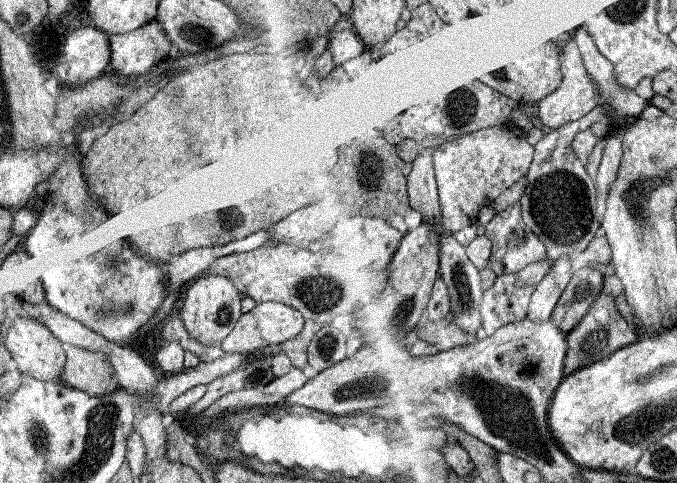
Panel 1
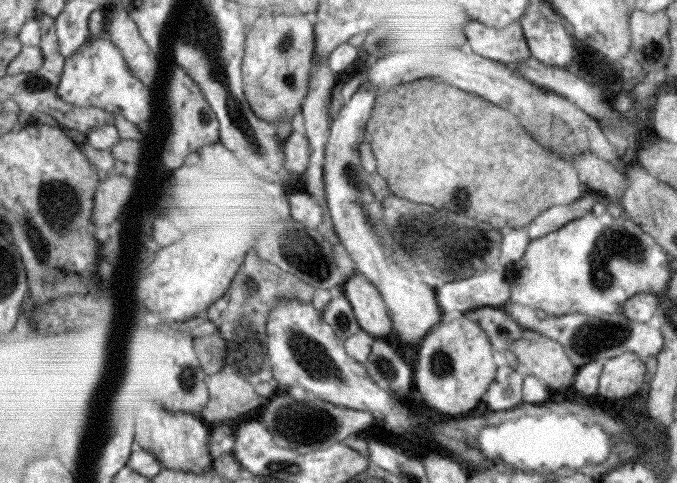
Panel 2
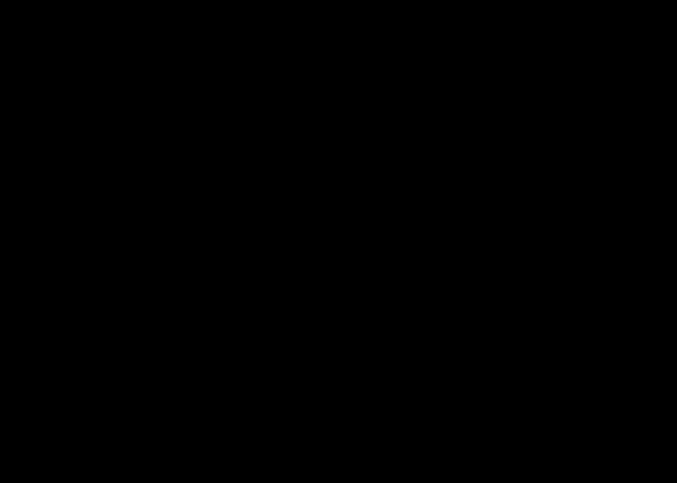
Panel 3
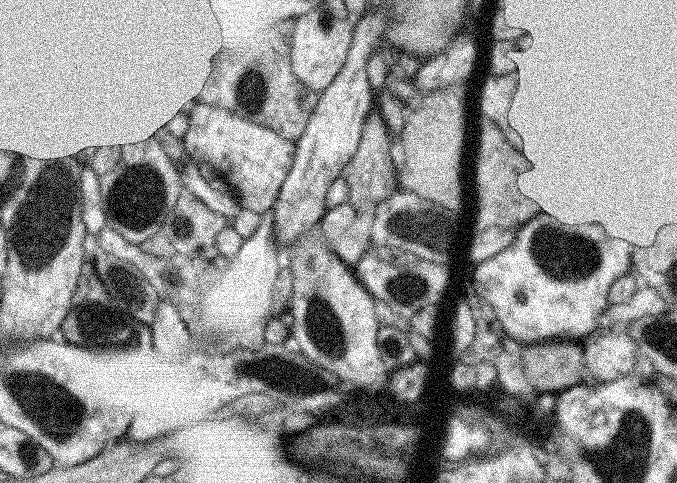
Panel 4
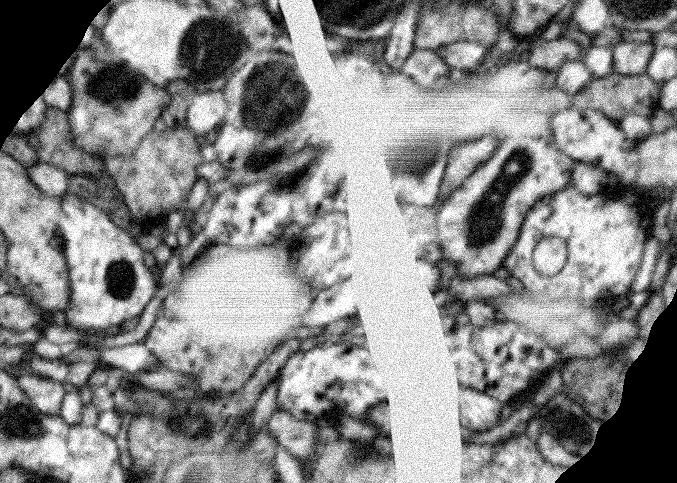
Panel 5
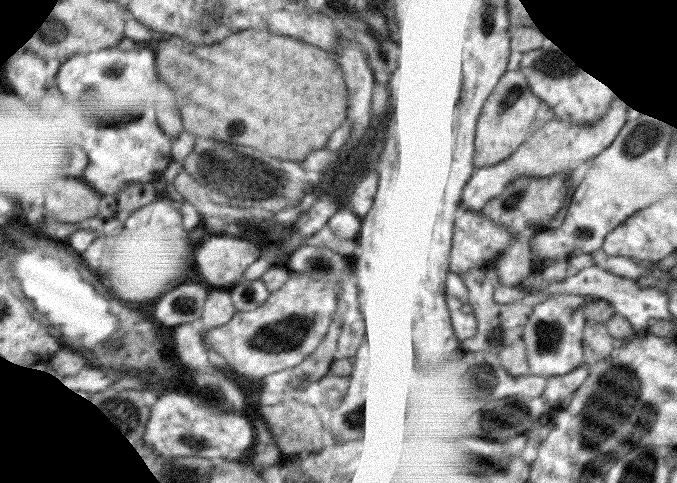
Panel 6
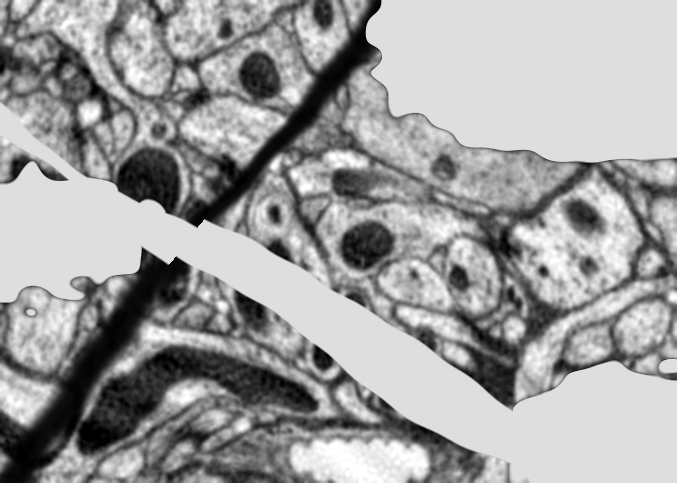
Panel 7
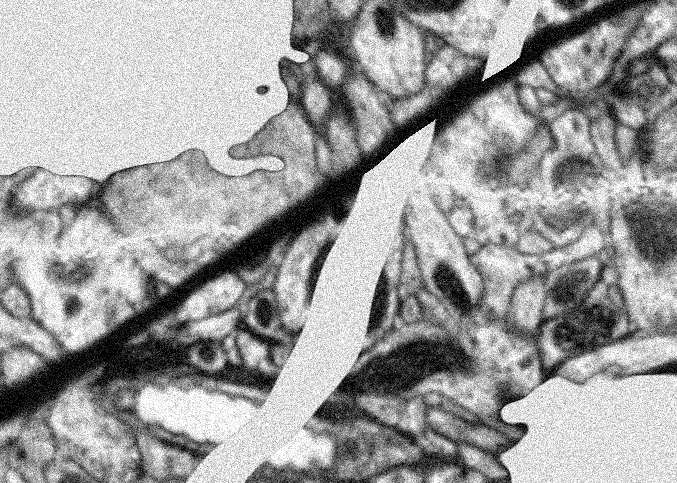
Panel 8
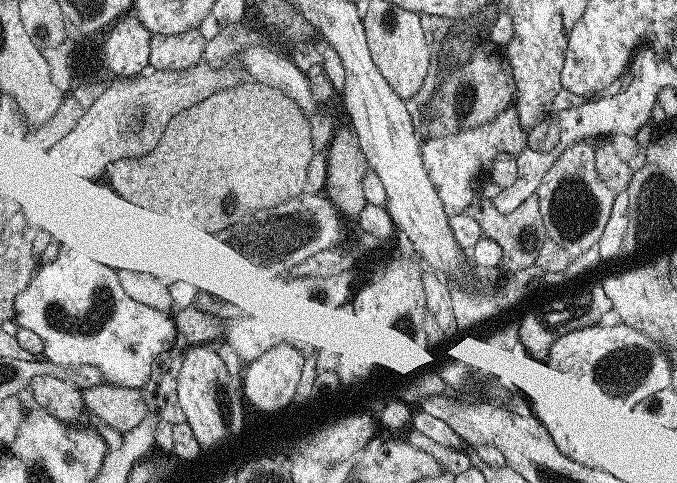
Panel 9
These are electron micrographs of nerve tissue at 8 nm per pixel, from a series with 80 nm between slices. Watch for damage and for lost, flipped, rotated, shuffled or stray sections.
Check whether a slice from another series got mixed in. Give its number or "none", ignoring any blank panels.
5

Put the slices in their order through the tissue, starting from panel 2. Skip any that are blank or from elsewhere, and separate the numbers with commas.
2, 6, 9, 4, 8, 7, 1

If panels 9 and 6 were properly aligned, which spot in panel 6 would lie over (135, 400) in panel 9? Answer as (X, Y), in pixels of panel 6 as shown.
(84, 201)

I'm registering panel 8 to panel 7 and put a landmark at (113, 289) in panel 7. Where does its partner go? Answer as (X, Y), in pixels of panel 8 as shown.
(589, 251)

